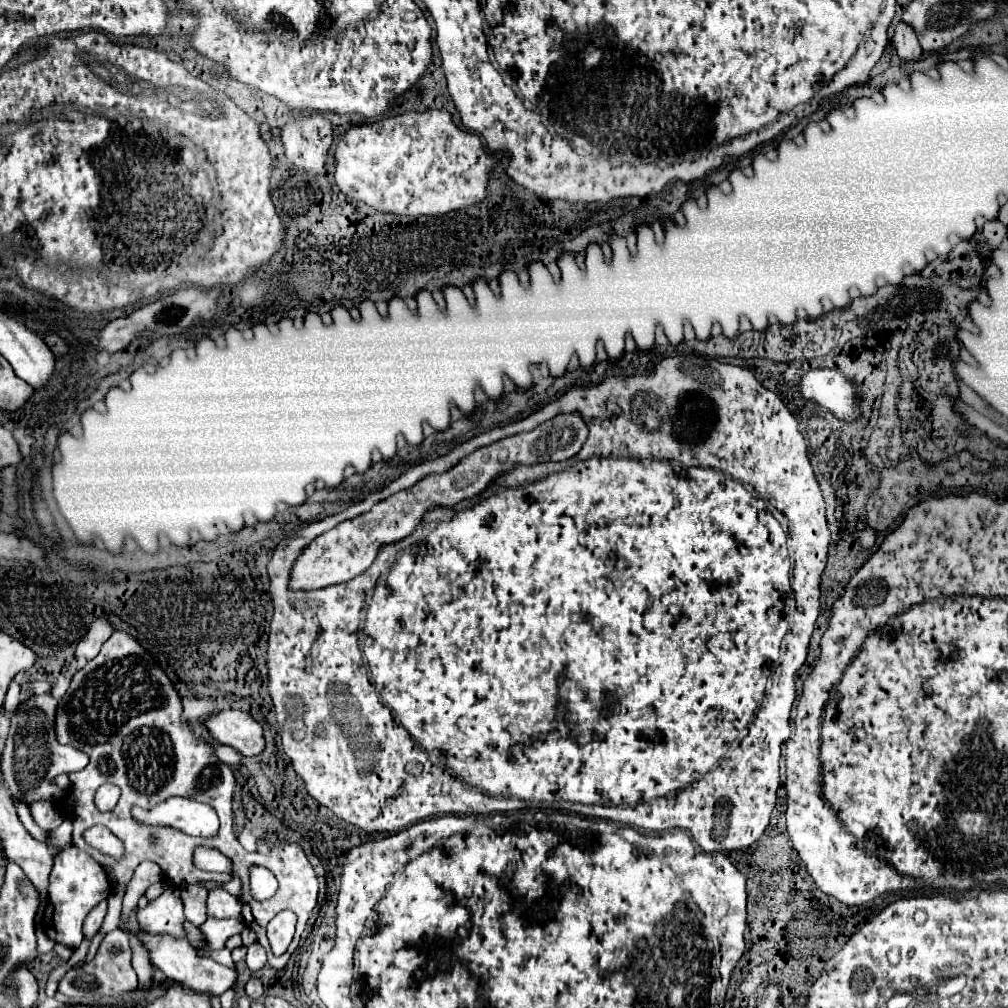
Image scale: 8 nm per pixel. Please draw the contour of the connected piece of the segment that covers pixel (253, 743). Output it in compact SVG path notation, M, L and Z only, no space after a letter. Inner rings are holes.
M219 711L207 719L207 729L217 743L237 749L245 757L257 757L265 749L261 725L243 711Z

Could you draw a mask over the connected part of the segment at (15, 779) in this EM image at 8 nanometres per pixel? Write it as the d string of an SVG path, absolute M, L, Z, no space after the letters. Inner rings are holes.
M45 691L41 695L31 695L25 703L17 707L11 717L9 735L1 751L1 779L11 791L11 795L29 805L33 801L61 801L65 791L59 789L53 779L61 773L75 773L85 769L89 757L71 745L61 745L55 735L55 709L57 699Z

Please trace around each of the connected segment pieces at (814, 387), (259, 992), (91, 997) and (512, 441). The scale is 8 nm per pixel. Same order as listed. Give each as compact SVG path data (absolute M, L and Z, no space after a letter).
M835 369L809 371L801 381L801 393L805 399L811 399L821 407L827 407L843 423L861 417L857 407L857 387Z
M251 977L251 979L245 983L245 993L247 993L249 999L253 999L253 1001L261 999L261 997L263 997L263 983L261 983L261 979Z
M121 929L107 933L97 955L89 963L83 963L77 969L77 975L73 975L73 969L69 969L63 975L63 979L59 981L57 991L75 1003L125 1005L133 997L133 993L137 991L137 975L131 965L131 945L129 945L127 933Z
M579 413L557 415L537 429L529 433L521 433L509 437L505 441L497 441L495 445L481 447L469 457L465 457L459 465L441 475L431 475L413 485L411 489L399 491L385 501L379 501L369 513L363 513L351 521L343 521L335 529L323 533L313 541L313 545L305 547L301 557L293 567L293 575L289 581L291 589L321 589L335 583L351 581L353 577L365 573L375 561L381 545L397 543L423 521L425 513L431 507L453 507L463 499L471 499L487 489L495 477L511 471L515 465L537 465L547 461L565 461L577 455L587 439L587 425Z

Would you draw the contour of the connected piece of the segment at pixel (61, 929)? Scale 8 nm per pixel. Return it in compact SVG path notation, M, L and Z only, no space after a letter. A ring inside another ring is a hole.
M75 845L61 849L55 855L55 865L49 877L49 903L47 903L49 915L43 919L45 931L55 931L55 933L47 933L47 935L53 941L63 943L71 949L79 947L83 941L83 933L81 933L83 919L95 905L107 899L107 895L109 895L109 883L103 875L101 865L97 865L93 857L89 857L89 853L81 853L81 849L77 849Z

